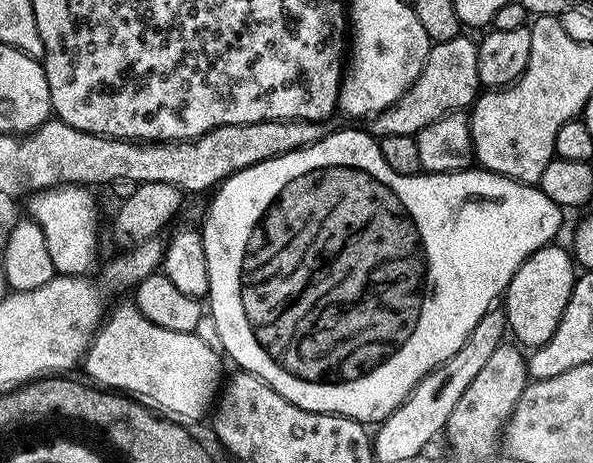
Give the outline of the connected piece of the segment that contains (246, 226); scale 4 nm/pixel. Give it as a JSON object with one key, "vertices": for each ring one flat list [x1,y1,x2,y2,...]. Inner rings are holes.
{"vertices":[[341,128,338,132,330,131,323,139,317,140,314,144,308,144,306,148,300,148,294,152,288,152,282,156,264,160,255,166,245,168,242,172,236,172,233,176,226,178,216,191,212,193,212,196,213,201,209,204,209,213,205,216,205,225,200,225,199,231,201,241,205,247,207,274,209,275,207,308,208,311,209,308,213,311,213,328,217,331,217,336,221,339,222,346,225,347,225,350,223,349,224,355,226,357,229,355,237,363,236,367,240,371,255,374,263,382,267,382,267,386,271,386,280,396,287,398,287,402,291,402,308,412,329,412,333,416,346,416,352,420,359,420,366,426,373,426,378,422,385,421,412,394,413,388,425,375,440,367,445,360,456,354,475,329,476,324,483,318,485,312,494,307,496,300,493,299,496,296,498,299,505,289,508,288,511,278,517,273,519,266,523,266,525,259,531,254,535,254,540,248,546,248,546,246,558,239,556,237,557,231,561,228,561,216,563,216,562,208,555,202,551,202,551,198,547,198,547,194,543,194,540,187,532,184,521,184,519,181,512,180,506,176,500,176,494,172,486,172,480,166,470,166,463,172,430,172,419,176,395,174,395,170,391,170,391,166,387,166,387,162,383,162,383,154,381,153,378,137,365,130,360,132,357,128]]}

